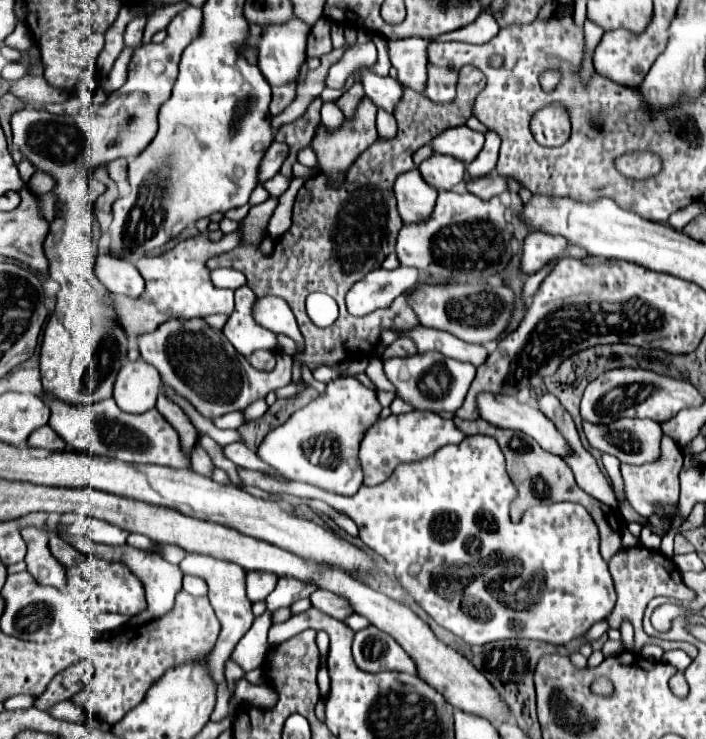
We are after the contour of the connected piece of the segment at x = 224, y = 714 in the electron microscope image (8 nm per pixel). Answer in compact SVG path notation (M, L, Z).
M187 553L187 557L179 563L179 567L181 567L183 573L197 575L197 577L203 577L207 581L209 601L211 601L211 607L213 607L219 623L221 623L219 639L217 639L215 647L211 649L207 663L209 663L213 679L217 681L217 705L215 705L215 711L211 713L211 721L223 721L223 719L229 717L229 691L227 691L225 677L223 677L223 665L229 659L235 645L239 643L239 639L247 633L247 627L251 627L251 623L255 619L255 615L251 611L251 601L247 599L247 593L245 593L247 571L243 567L239 567L237 563L221 561L221 559L215 559L211 555L203 555L203 553Z

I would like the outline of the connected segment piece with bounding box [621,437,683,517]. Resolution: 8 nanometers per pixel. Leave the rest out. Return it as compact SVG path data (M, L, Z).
M663 437L661 451L663 451L663 459L659 459L659 463L641 465L641 467L626 463L621 464L621 475L625 481L627 501L643 517L653 515L651 507L655 503L677 503L679 501L679 471L683 467L683 453L679 451L679 447L669 437Z

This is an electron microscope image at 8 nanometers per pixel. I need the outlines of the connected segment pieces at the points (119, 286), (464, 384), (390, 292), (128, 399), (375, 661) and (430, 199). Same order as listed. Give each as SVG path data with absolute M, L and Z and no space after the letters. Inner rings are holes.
M101 229L97 237L97 259L95 259L95 275L97 279L111 291L123 293L129 297L139 297L145 289L145 281L137 267L125 259L113 257L109 251L109 235Z
M437 351L417 353L411 357L391 357L387 359L385 373L389 381L397 387L397 397L411 403L419 411L451 411L455 413L475 379L475 367L471 363L449 359ZM431 373L431 375L429 375ZM431 391L431 393L429 393Z
M397 267L393 271L375 269L349 289L345 298L347 310L353 316L363 317L389 307L393 299L413 287L417 279L419 271L413 267Z
M137 359L127 361L115 379L113 399L119 409L127 413L143 413L155 407L155 399L161 393L161 379L155 367Z
M373 625L355 633L353 657L357 667L367 673L401 671L417 675L415 661L403 651L403 647L395 639L391 639L391 635L379 631Z
M415 169L399 175L399 179L395 181L395 197L403 223L411 225L427 221L431 217L437 201L437 189L427 185L419 169Z

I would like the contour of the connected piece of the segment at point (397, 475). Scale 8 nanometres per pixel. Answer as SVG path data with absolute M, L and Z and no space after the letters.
M473 435L473 437L465 437L459 445L445 445L439 451L435 451L431 457L425 457L417 463L401 463L393 475L377 485L377 487L367 487L363 485L355 495L351 497L343 497L343 495L335 495L317 487L311 487L307 483L297 483L297 481L289 481L289 483L281 483L275 477L269 477L265 473L259 471L247 471L237 467L237 475L245 485L255 485L259 489L271 491L271 493L285 493L285 495L295 495L295 497L309 497L309 499L321 499L325 503L329 503L331 507L335 507L337 511L347 513L359 527L359 539L373 549L377 555L381 555L387 563L391 563L395 569L395 577L401 583L401 587L445 629L449 629L451 633L455 633L457 637L461 637L467 645L485 645L485 643L493 643L493 641L501 641L501 639L535 639L535 641L545 641L545 643L553 643L553 645L567 645L571 639L577 639L581 635L585 635L591 625L607 619L615 607L617 601L617 593L613 587L613 579L609 575L607 563L603 561L601 553L599 553L599 531L595 521L591 519L591 515L585 511L583 505L579 503L553 503L553 505L539 505L539 507L531 507L525 511L523 519L519 523L513 523L509 517L509 505L515 497L515 489L513 483L505 471L505 457L499 449L499 445L495 443L495 439L487 437L487 435Z

